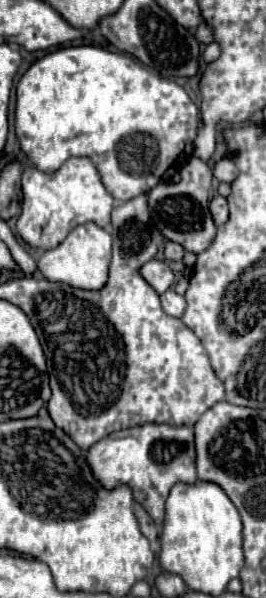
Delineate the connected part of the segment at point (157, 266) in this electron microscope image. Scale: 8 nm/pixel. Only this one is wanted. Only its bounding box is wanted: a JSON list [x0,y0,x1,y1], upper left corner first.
[140,259,174,293]

